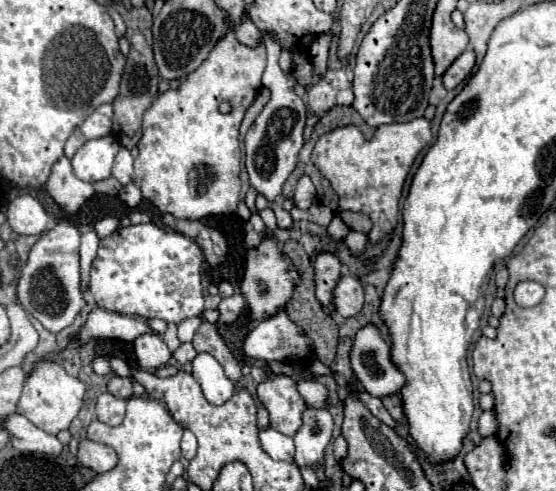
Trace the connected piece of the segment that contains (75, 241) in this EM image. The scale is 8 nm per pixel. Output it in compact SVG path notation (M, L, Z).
M58 222L32 246L28 262L20 270L18 300L50 332L60 332L74 322L84 306L80 292L80 232L70 222Z

